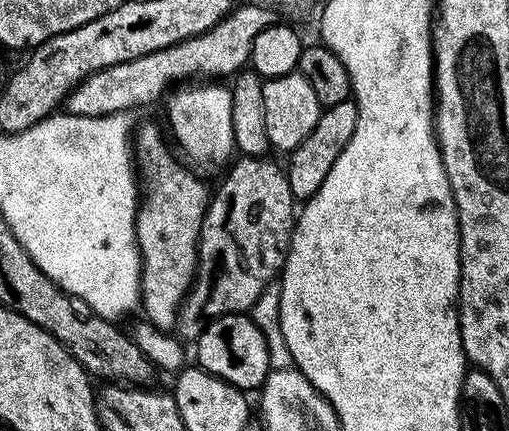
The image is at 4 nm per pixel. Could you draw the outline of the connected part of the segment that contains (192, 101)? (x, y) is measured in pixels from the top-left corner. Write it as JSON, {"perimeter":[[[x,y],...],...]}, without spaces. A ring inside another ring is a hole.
{"perimeter":[[[210,80],[203,81],[201,84],[182,84],[169,91],[165,102],[167,122],[165,125],[168,127],[169,137],[177,153],[187,163],[225,167],[231,161],[230,154],[235,153],[235,148],[232,136],[232,96],[229,85],[215,84]]]}

